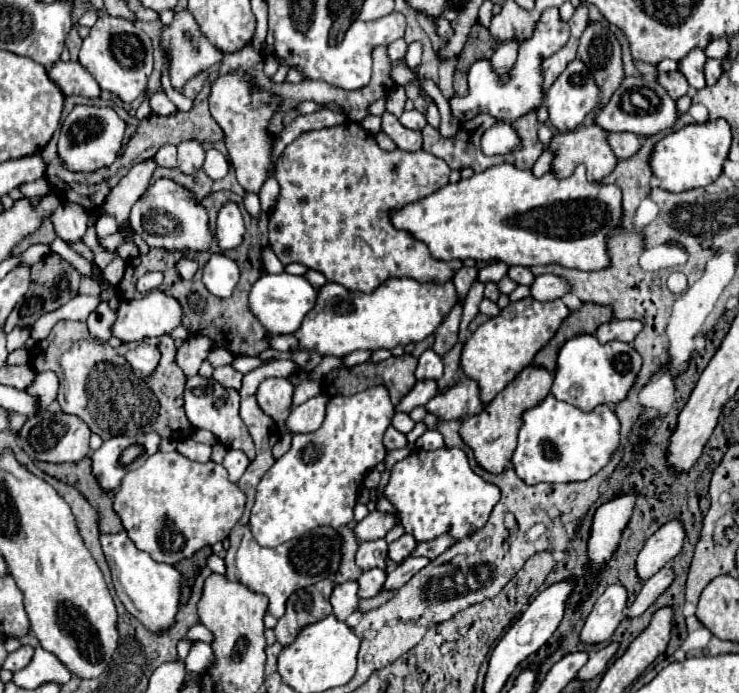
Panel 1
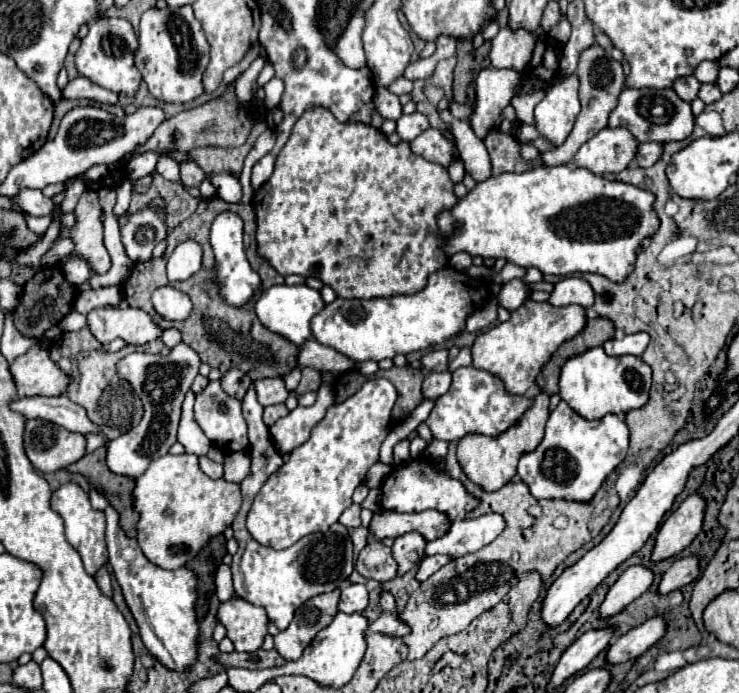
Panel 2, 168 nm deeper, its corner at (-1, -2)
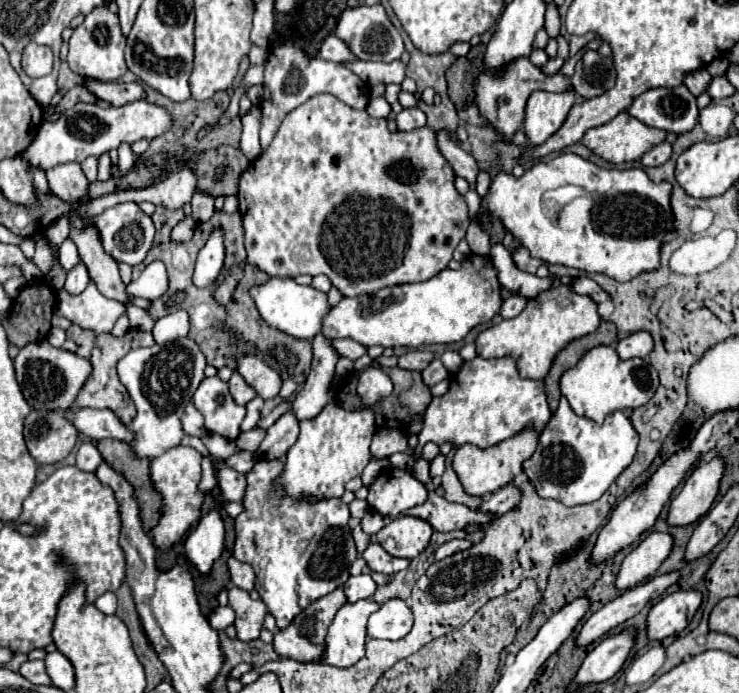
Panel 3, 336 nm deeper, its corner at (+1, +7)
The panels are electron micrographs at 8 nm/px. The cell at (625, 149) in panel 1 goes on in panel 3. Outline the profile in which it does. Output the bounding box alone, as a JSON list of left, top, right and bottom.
[640,139,672,167]

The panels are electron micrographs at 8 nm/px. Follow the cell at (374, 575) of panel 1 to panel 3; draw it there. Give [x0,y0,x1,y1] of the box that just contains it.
[368,597,412,639]

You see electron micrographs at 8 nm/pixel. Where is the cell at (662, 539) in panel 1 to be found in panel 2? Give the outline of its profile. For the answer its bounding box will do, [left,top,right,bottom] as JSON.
[652,494,706,562]

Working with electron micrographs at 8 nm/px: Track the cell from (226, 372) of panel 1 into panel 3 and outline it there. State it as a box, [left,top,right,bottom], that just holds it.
[228,371,256,405]

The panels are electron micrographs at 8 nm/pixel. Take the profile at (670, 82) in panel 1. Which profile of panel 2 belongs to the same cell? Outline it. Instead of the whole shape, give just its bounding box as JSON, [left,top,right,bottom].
[672,76,702,102]

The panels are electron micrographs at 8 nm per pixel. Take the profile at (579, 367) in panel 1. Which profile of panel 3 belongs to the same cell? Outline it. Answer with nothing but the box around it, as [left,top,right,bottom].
[560,345,658,423]

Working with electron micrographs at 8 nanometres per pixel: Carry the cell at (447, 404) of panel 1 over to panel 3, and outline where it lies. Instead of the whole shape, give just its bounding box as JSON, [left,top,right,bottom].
[418,357,550,455]

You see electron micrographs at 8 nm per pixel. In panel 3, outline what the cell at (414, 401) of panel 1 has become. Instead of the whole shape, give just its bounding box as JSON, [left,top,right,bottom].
[422,359,450,387]

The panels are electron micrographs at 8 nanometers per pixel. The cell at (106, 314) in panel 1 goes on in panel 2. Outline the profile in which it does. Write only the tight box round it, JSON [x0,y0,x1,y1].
[58,310,86,332]

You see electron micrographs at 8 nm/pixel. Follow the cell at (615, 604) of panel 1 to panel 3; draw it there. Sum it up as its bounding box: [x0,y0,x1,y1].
[616,533,672,591]

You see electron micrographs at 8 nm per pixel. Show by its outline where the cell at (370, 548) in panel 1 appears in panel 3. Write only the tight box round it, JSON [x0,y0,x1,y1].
[362,541,410,575]

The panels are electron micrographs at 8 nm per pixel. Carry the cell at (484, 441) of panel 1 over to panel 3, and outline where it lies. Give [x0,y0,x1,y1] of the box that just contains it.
[452,423,538,495]

